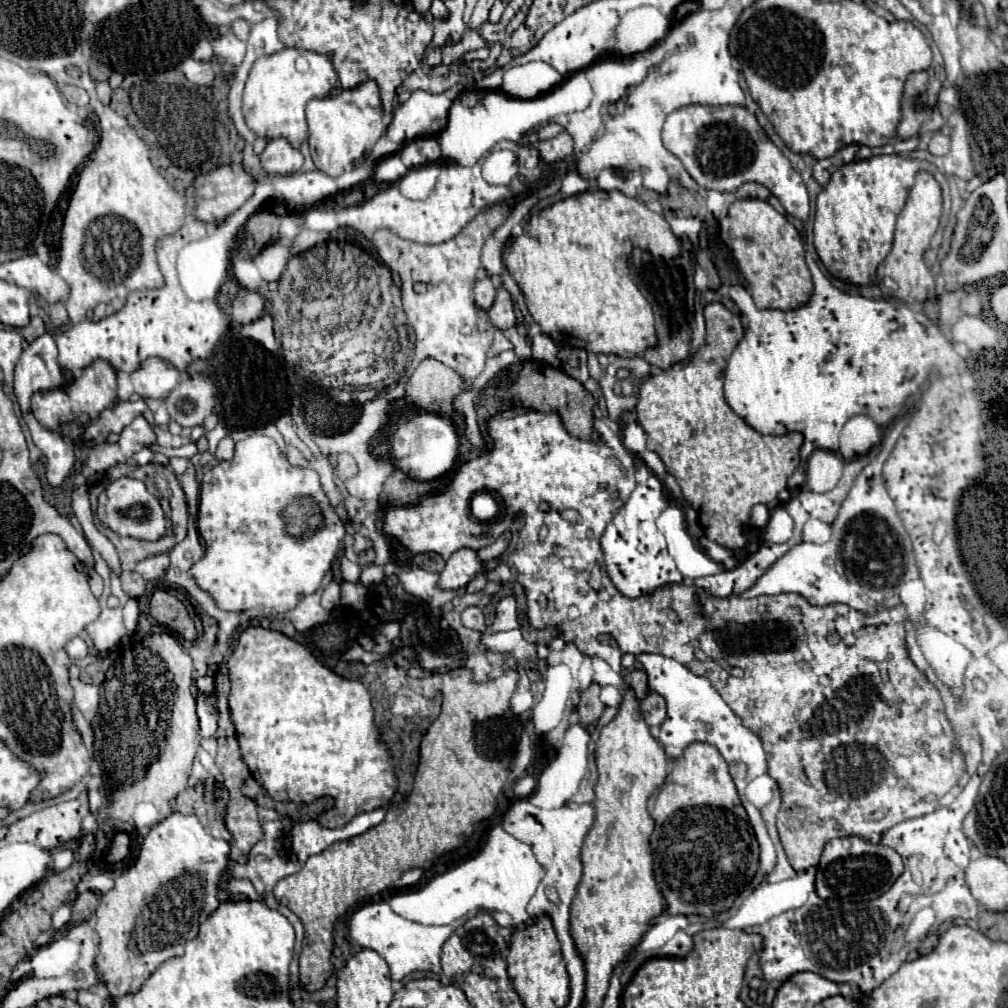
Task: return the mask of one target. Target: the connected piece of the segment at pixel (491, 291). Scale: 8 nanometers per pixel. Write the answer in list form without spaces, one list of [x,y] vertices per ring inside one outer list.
[[[489,277],[477,281],[475,285],[475,303],[481,307],[481,309],[489,309],[493,305],[493,299],[495,299],[495,285],[491,283]]]

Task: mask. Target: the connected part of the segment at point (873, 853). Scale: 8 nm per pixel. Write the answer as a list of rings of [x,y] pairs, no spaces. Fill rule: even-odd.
[[[837,837],[831,839],[821,855],[817,869],[817,895],[823,899],[841,899],[841,901],[869,901],[883,895],[901,875],[903,859],[885,845],[873,845],[861,837]]]

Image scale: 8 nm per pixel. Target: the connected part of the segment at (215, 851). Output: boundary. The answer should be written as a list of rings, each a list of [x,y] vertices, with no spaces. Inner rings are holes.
[[[173,811],[167,819],[149,831],[135,865],[117,877],[115,887],[101,897],[101,905],[97,907],[95,931],[99,933],[101,943],[95,959],[95,969],[97,979],[103,981],[113,1003],[129,993],[137,993],[163,961],[183,955],[185,943],[197,937],[201,917],[207,917],[219,905],[215,897],[219,881],[229,865],[227,855],[229,843],[211,837],[195,815]]]

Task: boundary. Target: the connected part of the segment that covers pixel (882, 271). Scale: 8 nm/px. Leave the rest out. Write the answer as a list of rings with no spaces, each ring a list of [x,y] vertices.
[[[921,171],[915,179],[915,185],[909,191],[909,199],[905,203],[905,209],[897,217],[897,229],[895,229],[895,241],[891,253],[885,257],[885,261],[877,269],[877,277],[881,283],[881,291],[885,295],[891,295],[895,299],[901,299],[905,303],[909,301],[927,301],[935,289],[935,279],[929,267],[925,265],[925,251],[939,229],[939,217],[943,209],[941,199],[941,187],[935,181],[931,173]]]

